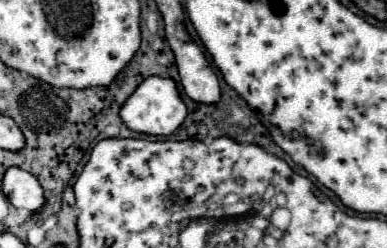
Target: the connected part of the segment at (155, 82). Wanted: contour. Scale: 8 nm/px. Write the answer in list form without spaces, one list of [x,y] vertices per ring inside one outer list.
[[[149,76],[137,86],[137,92],[133,92],[133,96],[129,96],[129,100],[125,100],[119,114],[125,122],[125,126],[131,128],[133,132],[143,132],[143,134],[153,134],[153,136],[169,136],[185,120],[187,108],[177,92],[177,84],[171,78]]]

